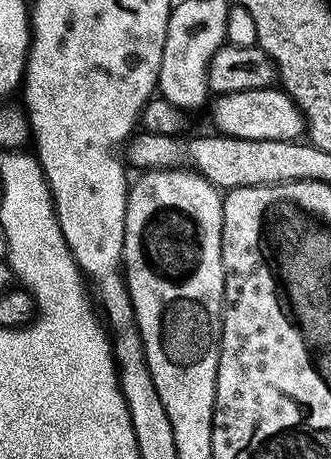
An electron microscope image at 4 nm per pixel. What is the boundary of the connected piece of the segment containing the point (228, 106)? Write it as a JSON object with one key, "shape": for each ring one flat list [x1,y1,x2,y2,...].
{"shape":[[274,85,232,94,220,94,210,103,210,110,211,118,215,121,214,129,220,134,228,134,230,138,294,142,302,139,305,134,303,113,282,88,276,88]]}

